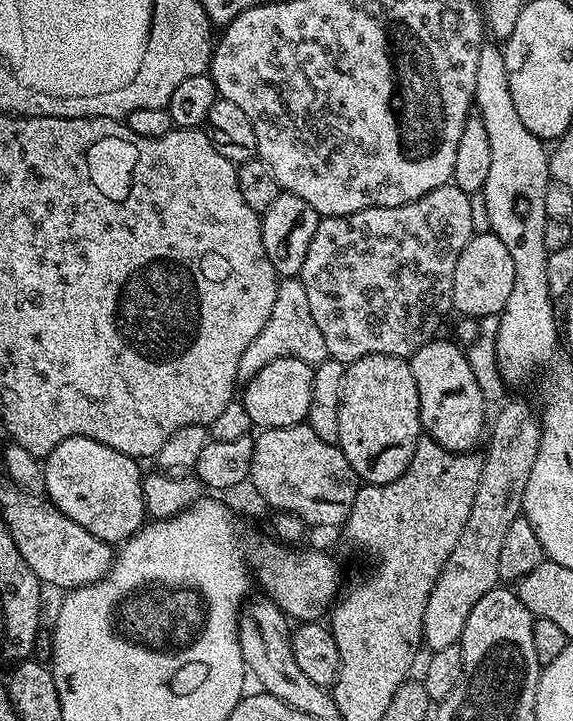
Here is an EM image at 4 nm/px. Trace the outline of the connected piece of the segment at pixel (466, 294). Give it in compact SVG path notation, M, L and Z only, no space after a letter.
M491 230L476 232L472 240L466 242L462 254L458 254L458 262L454 266L453 309L457 313L460 311L459 315L464 318L499 316L513 286L514 262L510 259L510 250L506 250L506 242Z

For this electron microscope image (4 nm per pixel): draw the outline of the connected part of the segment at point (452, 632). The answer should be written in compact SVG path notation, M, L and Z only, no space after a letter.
M510 400L497 414L496 421L493 424L491 421L490 435L487 437L488 452L483 453L482 478L478 482L478 494L474 494L474 506L470 506L470 518L454 545L454 550L450 550L450 558L446 558L446 566L442 566L442 574L438 574L438 582L432 588L430 598L426 602L422 640L425 645L429 644L432 652L451 644L459 644L460 635L466 626L466 618L470 610L474 610L478 598L482 598L491 588L501 583L498 557L502 555L502 541L506 538L506 530L510 530L510 522L521 519L522 516L522 498L526 494L526 481L530 479L530 469L534 467L540 453L540 418L534 408L532 412L526 401Z

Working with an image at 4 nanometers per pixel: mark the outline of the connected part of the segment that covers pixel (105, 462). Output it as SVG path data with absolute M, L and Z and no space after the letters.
M75 436L66 438L43 461L47 499L66 518L90 530L94 538L116 546L136 535L146 523L144 476L133 456L122 454L102 442Z

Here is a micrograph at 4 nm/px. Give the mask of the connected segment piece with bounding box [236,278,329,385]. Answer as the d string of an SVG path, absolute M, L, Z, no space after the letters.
M298 278L280 280L278 294L274 298L274 310L270 310L270 318L266 318L266 326L262 326L262 334L246 346L241 360L238 361L237 381L241 385L248 384L262 366L274 362L274 358L298 358L310 365L317 365L329 359L326 350L326 338L322 338L322 330L318 330L318 322L314 322L314 314L310 314L310 301L306 298L306 286Z

